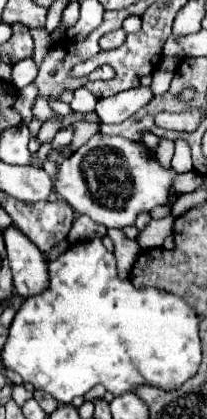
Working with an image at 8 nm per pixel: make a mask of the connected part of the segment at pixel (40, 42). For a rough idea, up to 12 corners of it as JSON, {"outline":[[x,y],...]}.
{"outline":[[45,25],[29,29],[35,41],[37,65],[43,55],[51,47]]}

